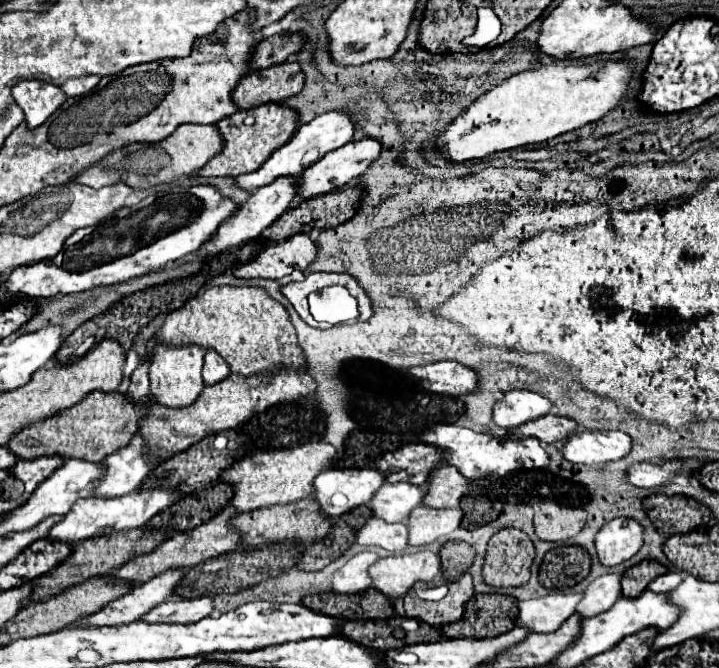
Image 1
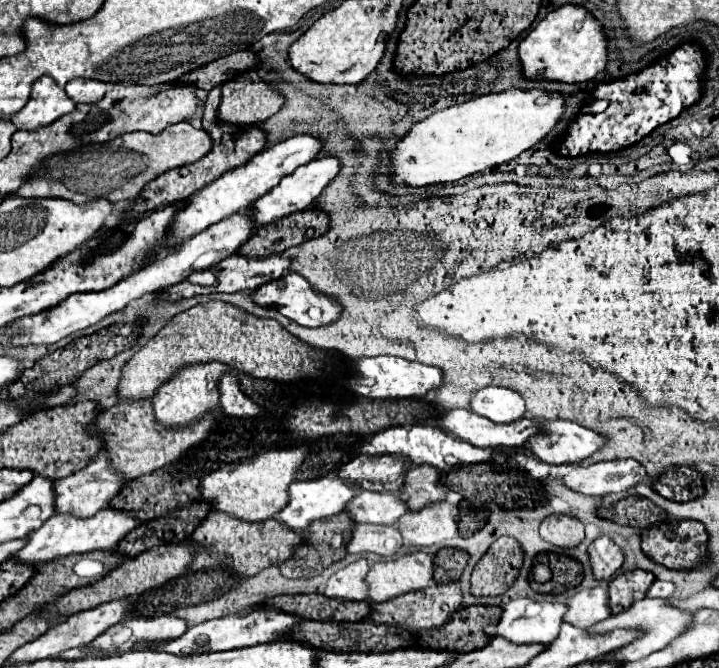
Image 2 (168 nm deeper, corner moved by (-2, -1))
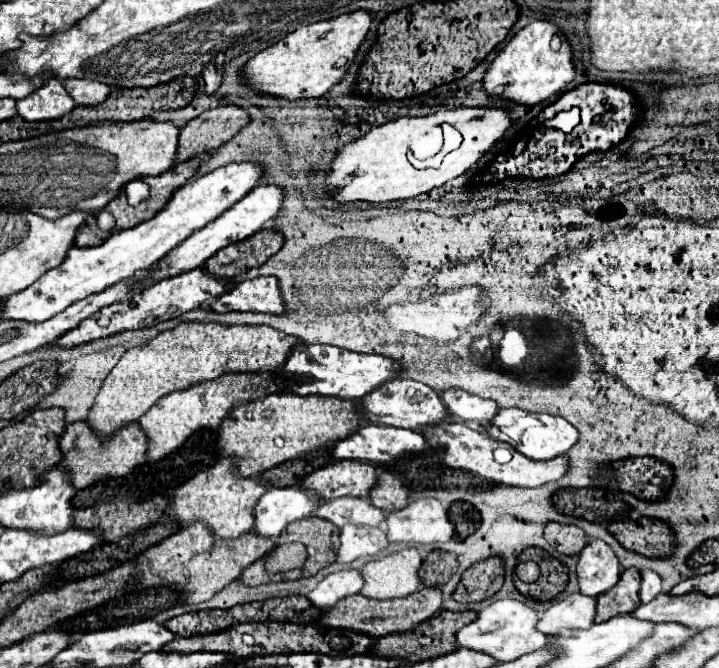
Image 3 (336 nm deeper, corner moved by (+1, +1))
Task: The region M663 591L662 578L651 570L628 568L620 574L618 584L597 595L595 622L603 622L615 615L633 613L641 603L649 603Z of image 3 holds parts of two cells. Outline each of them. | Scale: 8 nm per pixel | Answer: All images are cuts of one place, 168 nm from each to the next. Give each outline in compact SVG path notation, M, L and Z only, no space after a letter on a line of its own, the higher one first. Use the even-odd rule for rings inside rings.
M628 568L620 574L618 584L612 589L597 595L597 609L595 622L603 622L615 615L633 613L641 605L639 591L642 575L639 569Z
M640 570L640 574L642 575L642 583L639 596L641 603L646 604L663 591L663 582L662 578L654 571Z

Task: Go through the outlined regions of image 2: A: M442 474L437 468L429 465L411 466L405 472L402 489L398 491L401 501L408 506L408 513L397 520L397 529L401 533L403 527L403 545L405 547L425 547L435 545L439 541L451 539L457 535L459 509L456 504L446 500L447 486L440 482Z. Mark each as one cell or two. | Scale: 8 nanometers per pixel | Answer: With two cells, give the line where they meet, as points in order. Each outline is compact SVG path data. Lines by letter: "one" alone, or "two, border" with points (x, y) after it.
A: two, border (445, 500), (428, 502), (420, 509), (408, 511)

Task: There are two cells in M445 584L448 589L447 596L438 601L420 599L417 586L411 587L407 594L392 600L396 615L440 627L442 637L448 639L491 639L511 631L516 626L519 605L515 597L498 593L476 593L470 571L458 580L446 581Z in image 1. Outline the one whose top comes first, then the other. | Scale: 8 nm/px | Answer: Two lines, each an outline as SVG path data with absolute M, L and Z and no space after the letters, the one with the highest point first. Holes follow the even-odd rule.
M470 571L458 580L446 581L445 584L448 589L447 596L438 601L420 599L416 591L417 586L411 587L407 594L392 600L396 615L415 618L419 622L436 627L460 620L467 602L476 594Z
M476 593L467 602L463 617L440 626L440 633L448 639L491 639L511 631L518 615L519 605L515 597Z

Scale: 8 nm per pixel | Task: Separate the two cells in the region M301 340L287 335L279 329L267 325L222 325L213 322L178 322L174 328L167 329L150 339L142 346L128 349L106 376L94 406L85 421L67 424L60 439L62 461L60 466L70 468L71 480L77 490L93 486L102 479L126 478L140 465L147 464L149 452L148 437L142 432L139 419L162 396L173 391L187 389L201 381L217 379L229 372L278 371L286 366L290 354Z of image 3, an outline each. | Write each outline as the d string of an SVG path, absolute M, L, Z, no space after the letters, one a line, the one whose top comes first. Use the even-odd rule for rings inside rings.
M178 322L174 328L167 329L158 336L150 339L142 346L128 349L122 354L117 364L106 376L100 392L95 399L94 406L88 413L86 422L97 431L102 438L109 437L123 425L139 421L140 417L162 396L173 391L187 389L190 385L201 381L217 379L220 375L229 372L260 372L278 371L286 366L290 354L301 340L287 335L279 329L267 325L222 325L213 322Z
M85 420L67 424L66 431L60 439L60 451L62 452L60 466L70 468L72 483L77 490L82 490L108 477L130 476L134 469L144 463L147 464L149 444L139 421L123 425L109 437L102 438Z

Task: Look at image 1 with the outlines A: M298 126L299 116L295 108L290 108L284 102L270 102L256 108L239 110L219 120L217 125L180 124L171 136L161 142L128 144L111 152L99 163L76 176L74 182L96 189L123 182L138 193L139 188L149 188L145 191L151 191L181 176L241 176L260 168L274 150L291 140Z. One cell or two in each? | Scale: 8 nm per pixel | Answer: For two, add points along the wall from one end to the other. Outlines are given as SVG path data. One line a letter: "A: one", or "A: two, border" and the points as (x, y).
A: two, border (217, 125), (216, 128), (223, 140), (222, 149), (198, 173)

